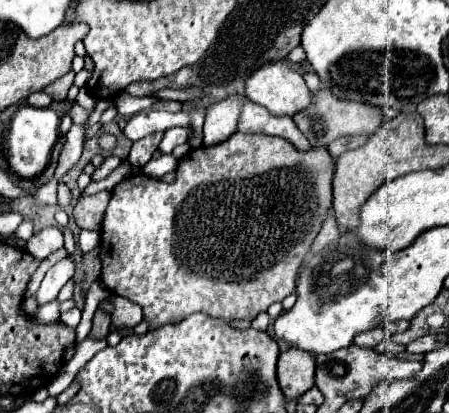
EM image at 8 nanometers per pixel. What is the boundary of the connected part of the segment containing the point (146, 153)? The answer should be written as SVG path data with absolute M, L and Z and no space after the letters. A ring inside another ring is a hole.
M152 133L152 135L146 135L144 139L134 141L128 161L130 161L134 167L142 167L144 163L148 163L148 161L152 159L152 153L158 149L162 137L164 137L162 133Z

